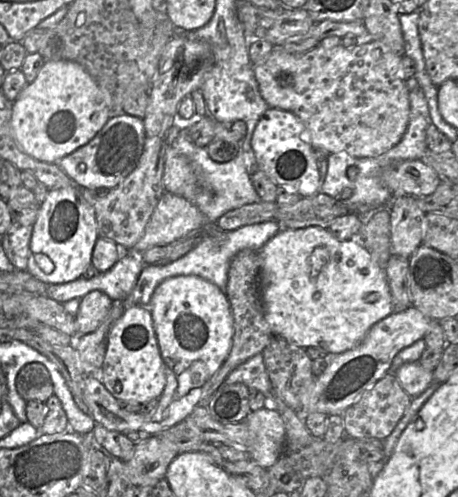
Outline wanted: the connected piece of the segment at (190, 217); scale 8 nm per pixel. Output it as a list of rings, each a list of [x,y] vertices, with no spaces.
[[[171,192],[161,196],[144,234],[134,249],[143,253],[153,246],[167,246],[206,225],[206,218],[192,202]]]

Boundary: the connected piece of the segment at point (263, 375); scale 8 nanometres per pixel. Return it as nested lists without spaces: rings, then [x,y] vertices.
[[[262,353],[251,357],[234,369],[223,384],[231,385],[235,383],[243,383],[249,390],[257,390],[264,394],[267,399],[273,398],[271,395],[272,385],[269,380]]]

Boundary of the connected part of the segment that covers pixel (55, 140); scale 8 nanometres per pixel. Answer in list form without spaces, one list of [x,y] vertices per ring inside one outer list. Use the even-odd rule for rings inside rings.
[[[56,60],[56,61],[46,61],[41,70],[39,71],[36,79],[27,84],[18,97],[13,101],[12,108],[12,117],[11,117],[11,126],[14,133],[14,137],[20,147],[20,149],[33,157],[34,159],[50,163],[50,164],[58,164],[58,162],[64,158],[65,156],[73,153],[75,150],[80,147],[86,145],[90,142],[94,136],[104,127],[107,121],[112,117],[112,102],[109,94],[106,90],[102,90],[102,88],[98,85],[98,83],[90,76],[90,74],[84,69],[83,66],[76,62],[66,61],[66,60]]]

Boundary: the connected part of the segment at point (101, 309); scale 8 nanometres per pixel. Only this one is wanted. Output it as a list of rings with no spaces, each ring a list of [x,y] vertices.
[[[95,290],[86,294],[75,316],[78,335],[87,335],[105,321],[113,301],[103,292]]]

